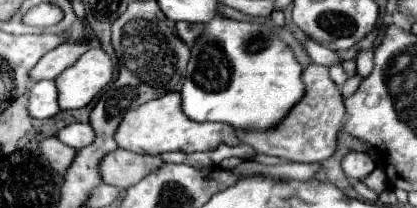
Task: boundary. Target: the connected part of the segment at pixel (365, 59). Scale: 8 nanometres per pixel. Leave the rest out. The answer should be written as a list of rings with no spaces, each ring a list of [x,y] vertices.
[[[361,52],[357,56],[357,74],[361,78],[367,78],[371,68],[373,68],[373,52]]]

